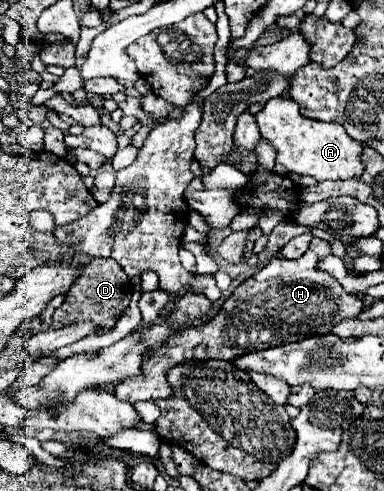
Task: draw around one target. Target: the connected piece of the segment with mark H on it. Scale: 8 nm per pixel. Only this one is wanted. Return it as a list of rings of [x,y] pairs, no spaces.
[[[313,237],[309,249],[299,259],[273,257],[269,265],[253,273],[225,299],[221,311],[209,323],[177,329],[177,337],[169,337],[169,341],[165,341],[165,349],[149,353],[151,357],[145,357],[141,377],[131,377],[117,383],[115,397],[131,403],[157,401],[171,395],[165,371],[179,365],[181,361],[207,357],[235,361],[245,353],[329,333],[331,327],[341,319],[355,319],[363,309],[363,301],[345,293],[331,275],[317,271],[315,267],[317,259],[325,257],[327,253],[329,243]]]

